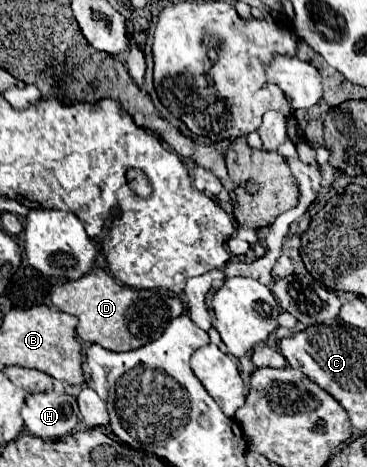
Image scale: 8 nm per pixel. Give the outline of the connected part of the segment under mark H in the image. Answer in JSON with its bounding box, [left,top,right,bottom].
[21,391,77,439]

